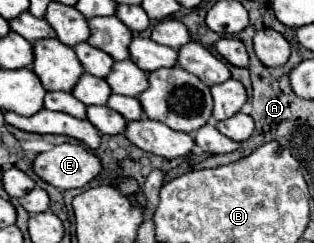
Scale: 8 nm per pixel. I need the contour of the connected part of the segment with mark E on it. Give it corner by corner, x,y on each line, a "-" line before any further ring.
64,143
36,155
32,169
42,181
64,191
92,181
100,171
100,159
82,145

